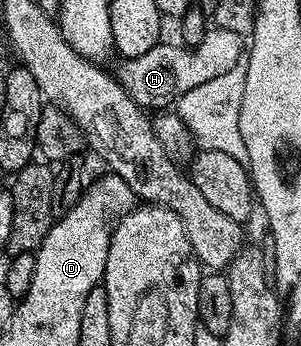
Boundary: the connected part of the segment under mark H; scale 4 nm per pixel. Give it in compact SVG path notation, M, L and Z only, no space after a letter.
M213 26L206 29L203 40L195 47L160 42L143 56L126 59L121 64L120 72L117 72L117 78L142 109L163 110L191 88L236 69L242 63L246 50L247 40L244 35Z

